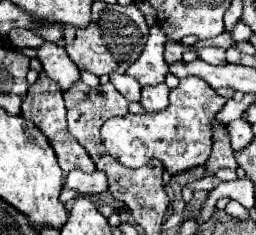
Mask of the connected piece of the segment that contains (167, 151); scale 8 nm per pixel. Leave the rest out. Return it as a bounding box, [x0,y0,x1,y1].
[102,78,226,174]

